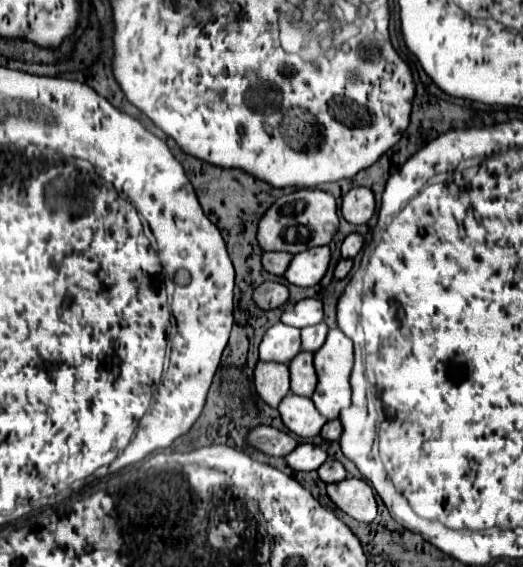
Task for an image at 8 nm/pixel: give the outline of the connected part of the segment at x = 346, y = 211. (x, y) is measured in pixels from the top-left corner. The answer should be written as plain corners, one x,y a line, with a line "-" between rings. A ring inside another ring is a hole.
352,188
344,198
342,198
342,218
354,226
366,224
372,214
374,214
374,194
368,188

